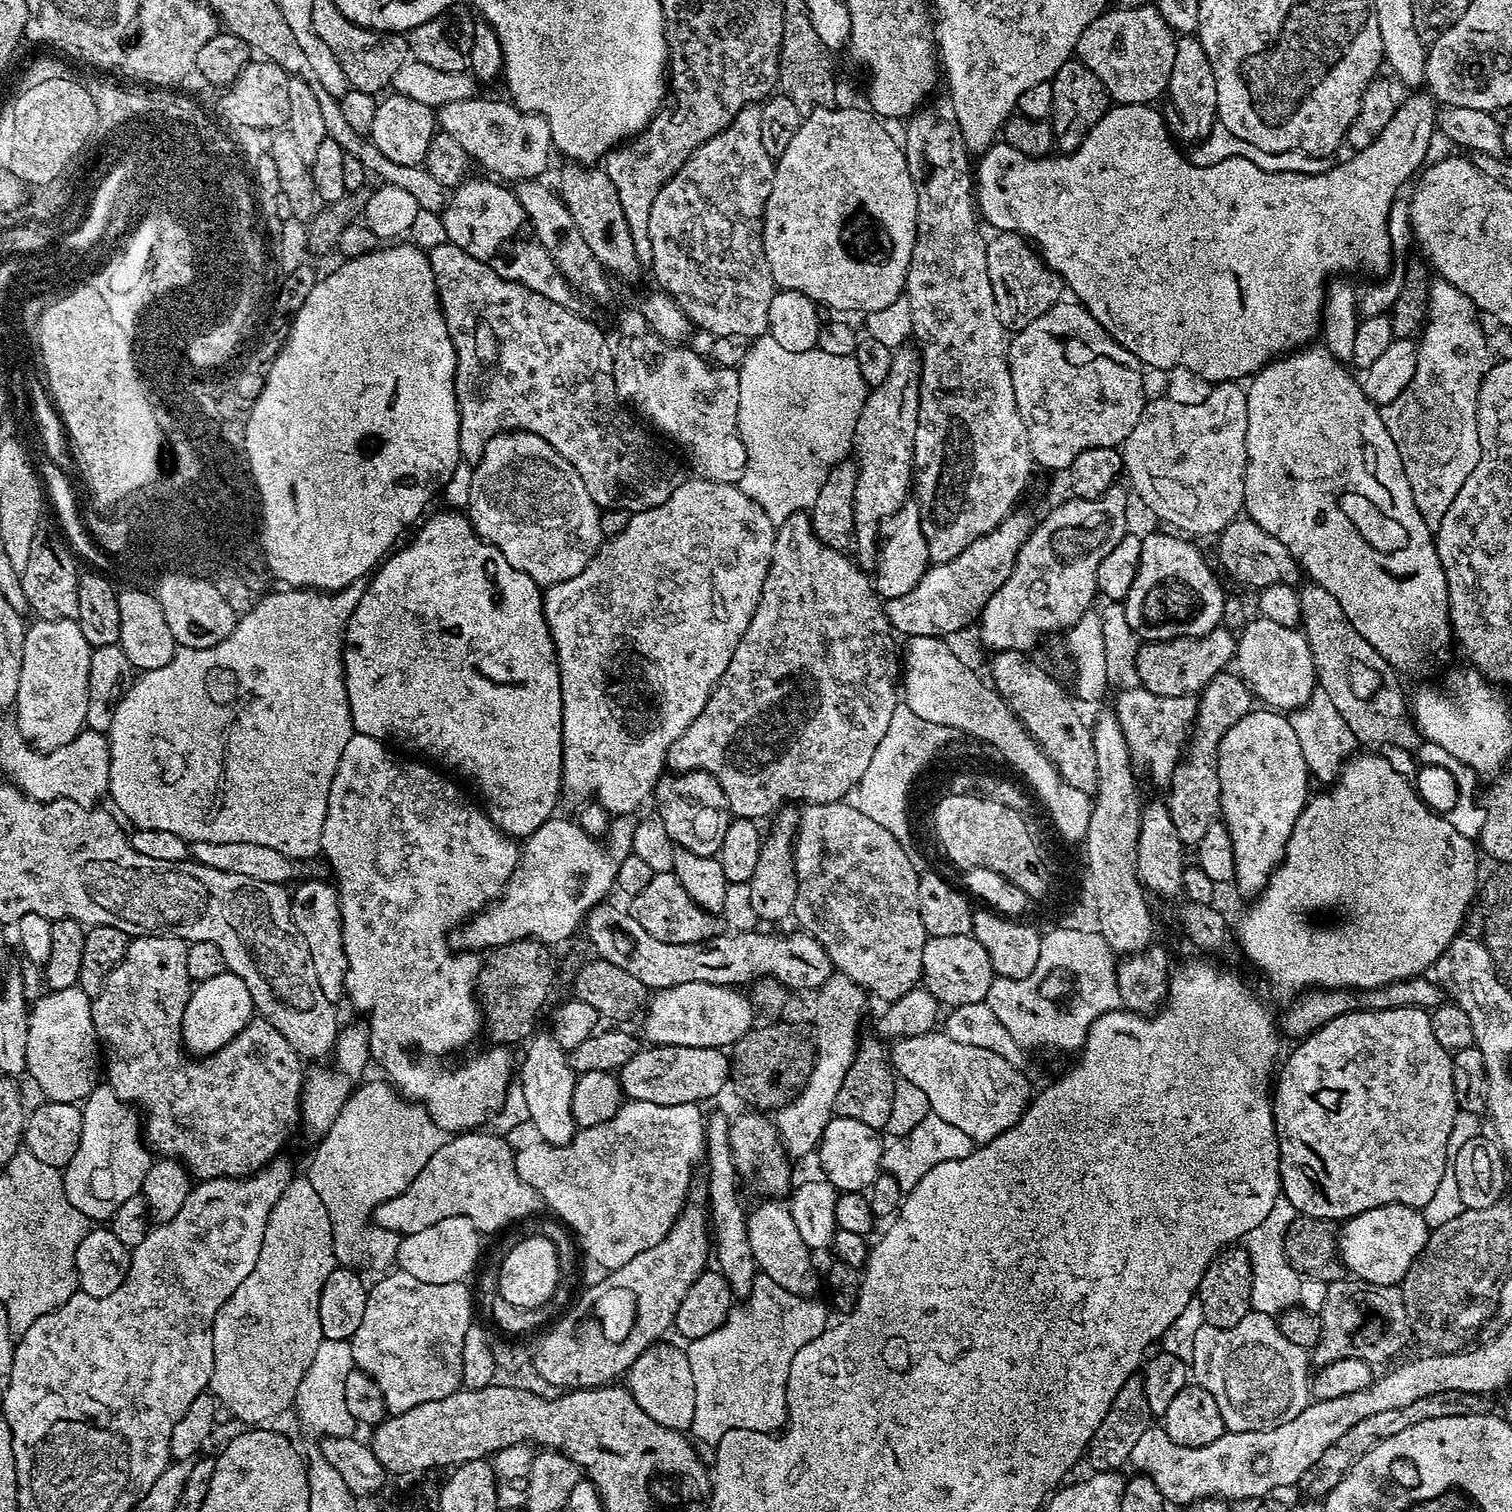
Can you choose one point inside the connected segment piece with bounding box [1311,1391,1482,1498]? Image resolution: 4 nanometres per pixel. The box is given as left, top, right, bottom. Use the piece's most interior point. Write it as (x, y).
(1339, 1459)

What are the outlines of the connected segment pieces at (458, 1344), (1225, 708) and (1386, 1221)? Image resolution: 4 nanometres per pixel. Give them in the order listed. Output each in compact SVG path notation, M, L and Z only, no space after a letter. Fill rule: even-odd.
M399 1270L389 1271L376 1285L368 1288L366 1311L362 1323L354 1330L350 1341L352 1363L359 1371L365 1372L378 1386L389 1413L405 1412L422 1402L434 1402L461 1391L462 1385L462 1338L474 1322L472 1316L472 1292L464 1282L418 1282L414 1274Z
M1220 673L1201 692L1197 703L1197 720L1189 743L1187 756L1175 768L1170 781L1172 796L1168 798L1169 812L1176 817L1179 831L1192 844L1198 844L1210 826L1221 817L1221 780L1219 749L1225 733L1253 709L1254 695L1239 675Z
M1387 1204L1385 1208L1363 1212L1352 1217L1341 1228L1344 1229L1338 1232L1338 1251L1344 1267L1368 1286L1399 1285L1399 1280L1404 1275L1405 1279L1421 1259L1420 1251L1427 1246L1430 1235L1423 1211L1401 1204Z

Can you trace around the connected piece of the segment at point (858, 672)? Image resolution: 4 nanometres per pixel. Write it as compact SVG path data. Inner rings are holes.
M807 515L793 516L787 528L788 533L785 536L783 533L776 545L776 555L773 557L772 568L764 583L764 594L760 599L760 605L756 608L747 635L744 636L740 648L730 662L727 674L717 684L716 691L708 700L708 705L704 707L700 717L684 731L680 741L668 751L666 761L667 767L676 774L717 770L716 768L724 764L722 785L731 815L755 822L762 821L763 816L771 817L781 808L796 802L792 800L804 800L805 805L841 803L847 797L844 795L851 788L853 791L859 785L860 779L864 777L870 766L870 760L874 758L874 750L878 750L878 744L886 738L886 732L890 730L890 724L898 707L898 681L902 676L902 660L898 652L896 656L897 637L894 635L892 623L888 621L885 605L873 581L871 579L868 581L863 570L859 568L861 565L855 559L847 560L849 557L845 553L822 543L814 534L811 519Z

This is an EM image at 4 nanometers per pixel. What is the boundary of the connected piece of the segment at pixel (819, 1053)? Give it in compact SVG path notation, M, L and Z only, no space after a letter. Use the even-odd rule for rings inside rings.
M834 972L818 991L814 1004L813 1044L816 1048L814 1070L796 1099L779 1109L774 1122L791 1157L806 1156L819 1147L829 1122L835 1117L837 1096L846 1074L856 1058L860 1038L856 1036L868 1004L868 994L852 979ZM868 999L868 1000L867 1000Z

